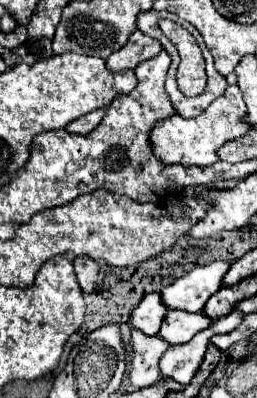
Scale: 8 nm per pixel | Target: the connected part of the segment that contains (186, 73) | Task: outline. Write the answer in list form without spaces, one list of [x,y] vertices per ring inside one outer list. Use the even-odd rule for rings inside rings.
[[[164,19],[160,23],[160,29],[176,45],[180,59],[182,59],[178,65],[178,73],[176,73],[178,89],[186,97],[200,95],[206,87],[206,71],[204,71],[204,57],[202,57],[202,51],[196,39],[190,37],[190,33],[184,27],[176,25],[174,21]]]

